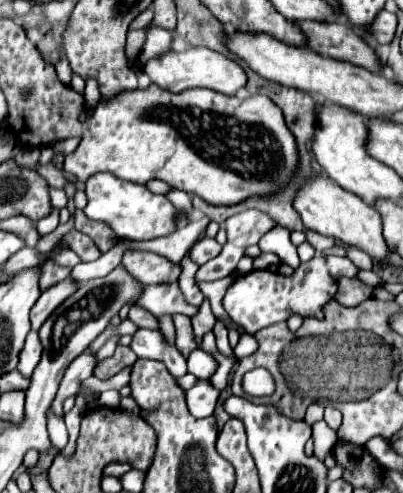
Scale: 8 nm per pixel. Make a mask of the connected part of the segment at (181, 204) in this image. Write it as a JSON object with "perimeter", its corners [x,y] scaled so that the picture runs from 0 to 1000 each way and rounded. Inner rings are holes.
{"perimeter":[[[422,381],[412,402],[437,418],[437,422],[452,422],[462,430],[462,438],[471,442],[471,422],[476,422],[476,410],[471,410],[471,398],[462,389],[447,389],[437,381]]]}

